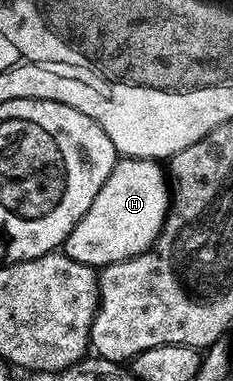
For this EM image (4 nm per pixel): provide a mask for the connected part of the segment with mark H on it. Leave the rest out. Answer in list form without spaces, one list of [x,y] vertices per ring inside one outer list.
[[[153,158],[115,161],[108,180],[96,192],[96,200],[92,200],[92,206],[80,216],[76,228],[72,228],[64,244],[65,254],[86,266],[101,268],[149,250],[161,234],[170,210],[172,186],[169,181],[166,183],[162,166],[161,161]]]

